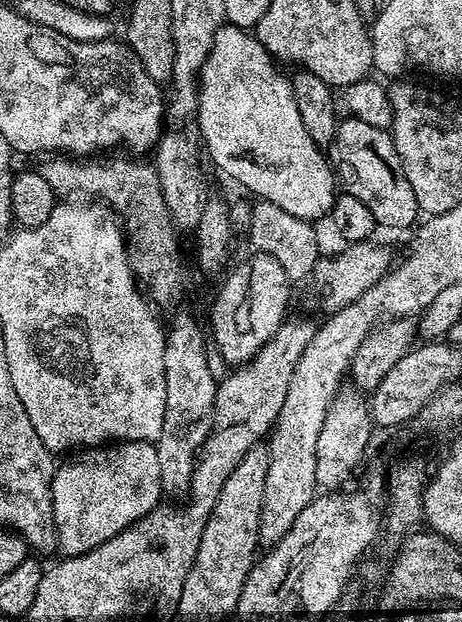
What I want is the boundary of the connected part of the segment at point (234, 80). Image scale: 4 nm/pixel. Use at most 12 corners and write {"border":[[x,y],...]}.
{"border":[[219,28],[197,131],[226,176],[301,220],[336,172],[290,81],[247,29]]}

